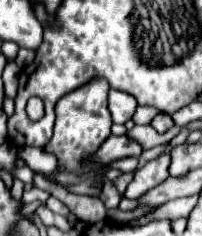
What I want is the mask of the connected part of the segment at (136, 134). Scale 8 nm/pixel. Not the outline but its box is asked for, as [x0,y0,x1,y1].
[126,126,180,150]

